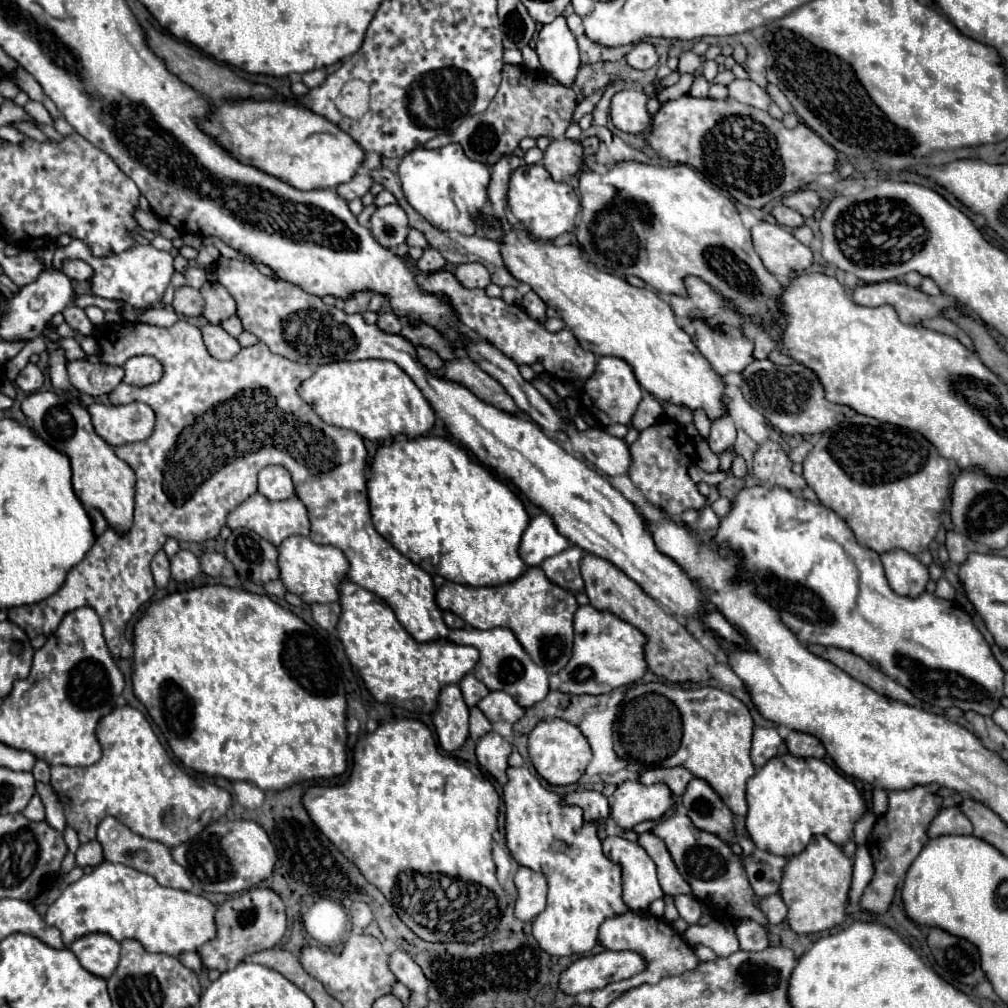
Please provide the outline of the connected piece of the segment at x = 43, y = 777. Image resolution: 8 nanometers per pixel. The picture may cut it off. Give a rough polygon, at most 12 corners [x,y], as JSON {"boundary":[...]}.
{"boundary":[[37,761],[33,777],[41,783],[49,783],[49,765]]}

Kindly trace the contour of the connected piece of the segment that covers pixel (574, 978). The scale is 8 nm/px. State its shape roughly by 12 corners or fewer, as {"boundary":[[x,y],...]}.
{"boundary":[[633,951],[579,957],[559,977],[567,995],[603,989],[645,969]]}

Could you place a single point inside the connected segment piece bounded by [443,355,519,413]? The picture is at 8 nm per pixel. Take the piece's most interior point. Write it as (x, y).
(462, 370)

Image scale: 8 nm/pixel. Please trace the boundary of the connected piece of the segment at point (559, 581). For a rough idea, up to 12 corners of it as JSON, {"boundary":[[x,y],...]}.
{"boundary":[[571,545],[543,561],[549,581],[577,595],[585,589],[579,563],[585,551]]}

